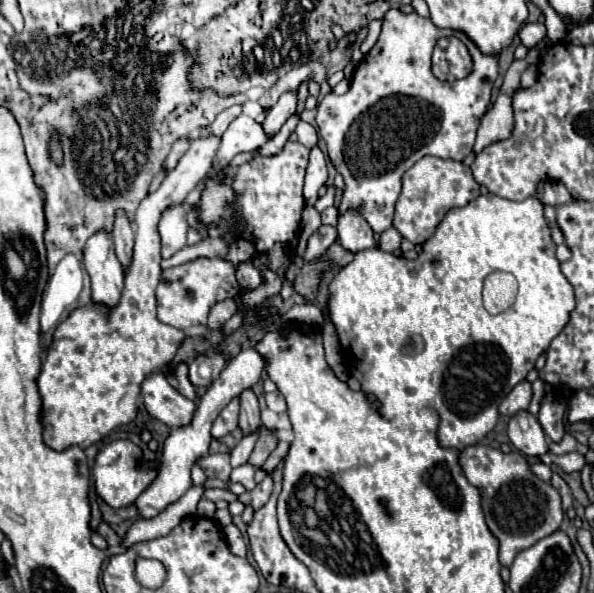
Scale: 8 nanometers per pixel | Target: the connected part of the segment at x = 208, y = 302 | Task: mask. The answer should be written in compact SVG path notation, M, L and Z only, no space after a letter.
M237 239L229 247L227 261L225 259L207 259L199 257L189 263L183 263L179 267L167 269L161 275L161 283L157 287L157 317L161 323L167 323L171 327L177 327L181 331L193 327L193 325L205 325L209 309L223 301L237 297L239 285L235 279L235 265L241 261L249 261L255 255L255 247L243 239Z

